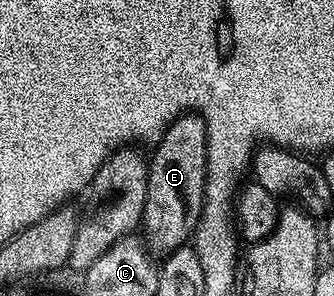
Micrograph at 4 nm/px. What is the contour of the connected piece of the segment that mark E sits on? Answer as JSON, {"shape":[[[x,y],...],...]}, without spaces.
{"shape":[[[182,113],[160,135],[153,148],[153,158],[148,161],[147,198],[144,202],[141,232],[144,243],[150,253],[155,256],[165,256],[182,247],[193,234],[204,208],[206,182],[206,123],[197,113]]]}

